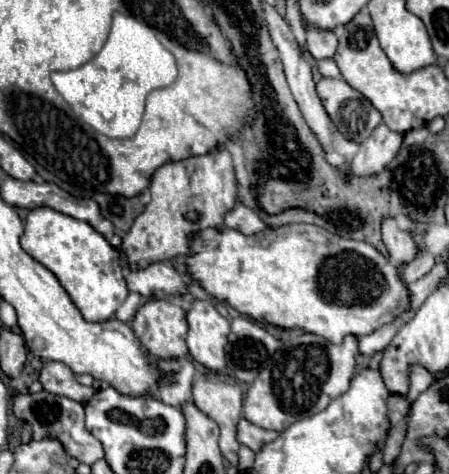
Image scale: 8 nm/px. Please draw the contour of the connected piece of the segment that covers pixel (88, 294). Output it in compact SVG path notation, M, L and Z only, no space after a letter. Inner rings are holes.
M36 208L26 218L20 244L32 258L44 264L58 278L86 320L110 320L118 306L126 300L128 288L118 266L116 252L88 222L60 214L52 208Z

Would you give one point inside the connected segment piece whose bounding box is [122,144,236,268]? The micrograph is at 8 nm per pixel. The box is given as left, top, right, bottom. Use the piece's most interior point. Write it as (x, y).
(187, 195)

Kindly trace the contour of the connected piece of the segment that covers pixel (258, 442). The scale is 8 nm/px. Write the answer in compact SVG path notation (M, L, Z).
M240 418L238 422L238 432L236 432L236 438L240 444L248 446L250 450L258 450L262 444L266 442L272 442L274 438L278 436L278 432L270 432L270 430L264 430L252 422L248 422L246 418Z

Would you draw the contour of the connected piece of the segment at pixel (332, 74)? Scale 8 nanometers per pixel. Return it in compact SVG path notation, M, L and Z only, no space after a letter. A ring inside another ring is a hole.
M322 60L318 64L318 70L320 70L320 74L324 78L340 78L340 70L338 70L338 66L336 66L334 60Z

